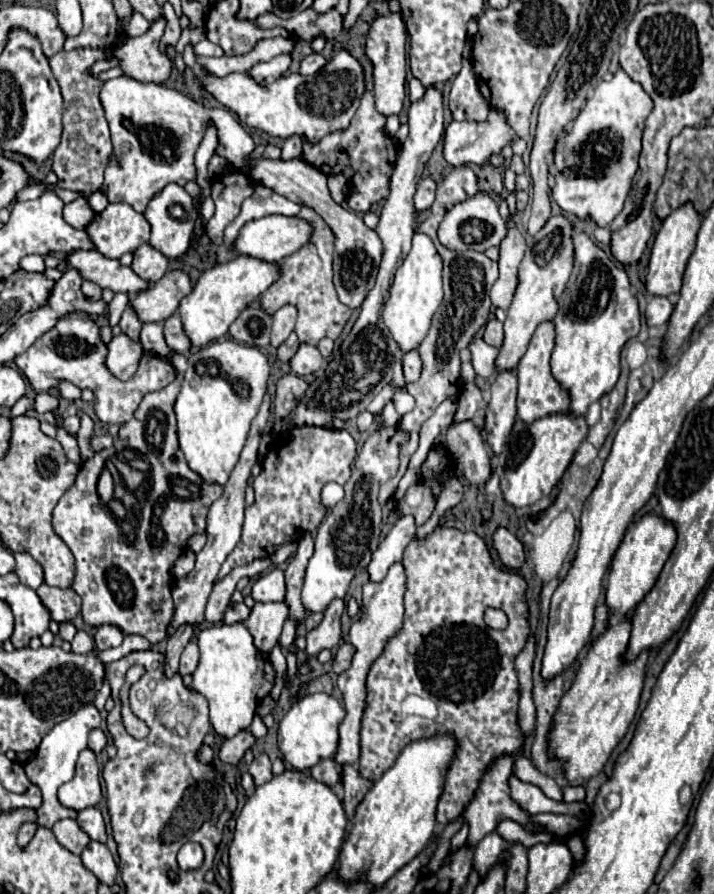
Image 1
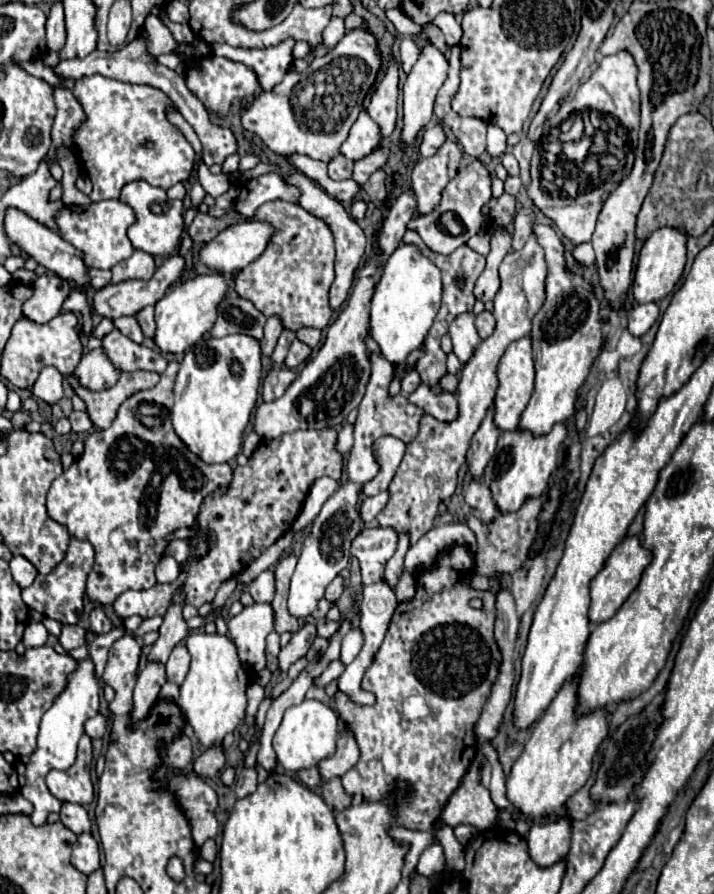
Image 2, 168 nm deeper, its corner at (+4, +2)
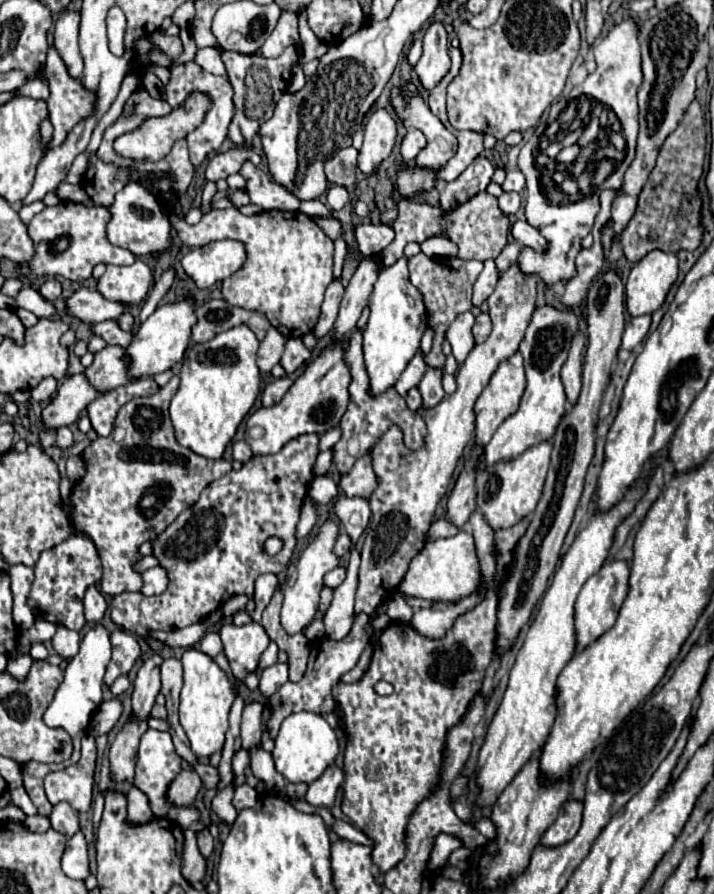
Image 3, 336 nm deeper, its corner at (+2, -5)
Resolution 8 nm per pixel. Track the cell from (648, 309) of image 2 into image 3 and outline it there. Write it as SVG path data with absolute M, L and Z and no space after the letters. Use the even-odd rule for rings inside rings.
M648 314L632 318L632 320L626 324L624 338L622 338L622 348L624 348L624 350L634 350L638 344L642 344L642 340L644 340L646 334L648 334L648 328L650 328L650 316L648 316Z

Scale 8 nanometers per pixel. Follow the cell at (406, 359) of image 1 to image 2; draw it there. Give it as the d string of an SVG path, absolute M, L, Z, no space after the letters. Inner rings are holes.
M410 369L410 371L402 377L402 395L410 395L418 385L420 385L420 377L416 375L414 369Z

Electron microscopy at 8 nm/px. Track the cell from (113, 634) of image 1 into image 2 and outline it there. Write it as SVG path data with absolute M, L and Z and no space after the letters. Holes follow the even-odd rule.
M96 607L92 613L90 613L90 629L96 633L96 635L102 635L102 633L108 633L114 629L112 621L104 615L104 611L100 607Z

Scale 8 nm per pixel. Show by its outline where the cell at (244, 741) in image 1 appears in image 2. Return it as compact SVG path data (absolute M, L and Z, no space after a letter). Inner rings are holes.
M214 745L214 747L206 749L194 761L194 771L196 771L196 775L202 775L202 777L214 777L224 769L224 765L226 765L224 747L222 745Z

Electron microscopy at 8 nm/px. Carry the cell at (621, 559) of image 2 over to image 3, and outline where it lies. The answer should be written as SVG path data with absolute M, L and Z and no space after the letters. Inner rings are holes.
M622 560L606 562L600 572L596 572L588 582L582 586L578 600L574 604L574 630L576 630L576 650L584 650L590 642L598 640L610 626L614 626L618 610L628 594L628 576L630 566Z

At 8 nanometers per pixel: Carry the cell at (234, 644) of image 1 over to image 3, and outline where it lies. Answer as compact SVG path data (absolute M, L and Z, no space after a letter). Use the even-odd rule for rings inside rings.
M188 648L182 658L184 668L184 686L180 692L180 724L190 740L190 750L196 758L212 756L214 752L222 750L224 734L228 730L228 712L234 702L232 684L228 682L226 674L218 668L218 664L196 648Z

